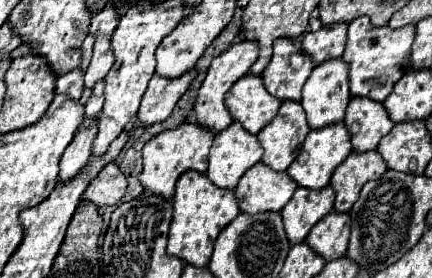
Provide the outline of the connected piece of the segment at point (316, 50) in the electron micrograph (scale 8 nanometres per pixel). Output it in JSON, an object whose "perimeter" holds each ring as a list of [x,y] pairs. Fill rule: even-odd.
{"perimeter":[[[337,22],[331,26],[321,26],[317,32],[307,32],[303,38],[303,52],[311,54],[315,64],[329,58],[339,58],[343,54],[347,40],[347,24]]]}

